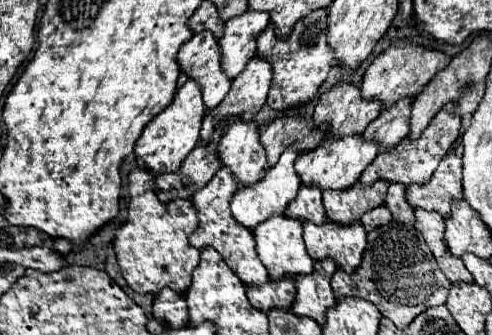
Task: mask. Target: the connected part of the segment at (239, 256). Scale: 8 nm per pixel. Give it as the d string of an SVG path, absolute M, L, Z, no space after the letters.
M220 167L216 171L216 175L208 181L208 185L204 185L200 191L194 193L192 203L198 209L198 229L188 237L190 243L196 249L204 249L206 245L214 247L222 259L230 265L230 269L242 279L242 283L252 283L252 285L262 285L268 279L268 271L264 269L258 253L256 253L256 241L254 241L254 233L240 225L234 215L230 213L230 199L238 189L238 181L236 175L232 175L232 171L228 167Z

